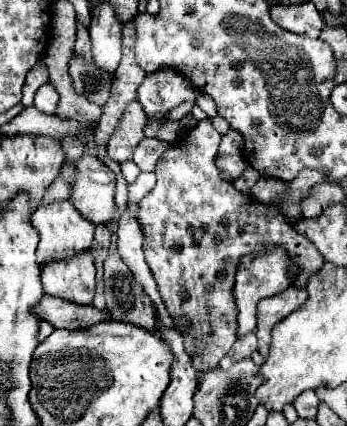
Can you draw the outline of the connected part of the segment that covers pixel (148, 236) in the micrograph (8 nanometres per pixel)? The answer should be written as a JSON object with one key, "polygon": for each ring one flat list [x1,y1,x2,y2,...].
{"polygon":[[203,119,195,125,189,135,171,145,157,161,157,185,149,195,145,195,139,201,139,215,137,221,143,231,143,253,145,261,151,267,151,273,155,277,155,283,159,287,161,299,169,311,169,315,175,319,175,323,181,329,181,333,187,333,195,341,195,355,191,359,193,367,197,371,207,371,211,367,217,367,221,357,231,349,231,345,237,341,237,307,233,305,233,279,239,265,239,259,247,253,261,253,267,247,279,245,283,247,291,259,303,269,293,283,295,287,305,287,307,277,311,273,317,273,323,265,323,257,305,239,305,235,297,233,277,211,255,201,251,195,239,193,231,183,217,177,215,167,215,155,219,149,219,133,213,129,209,119]]}

